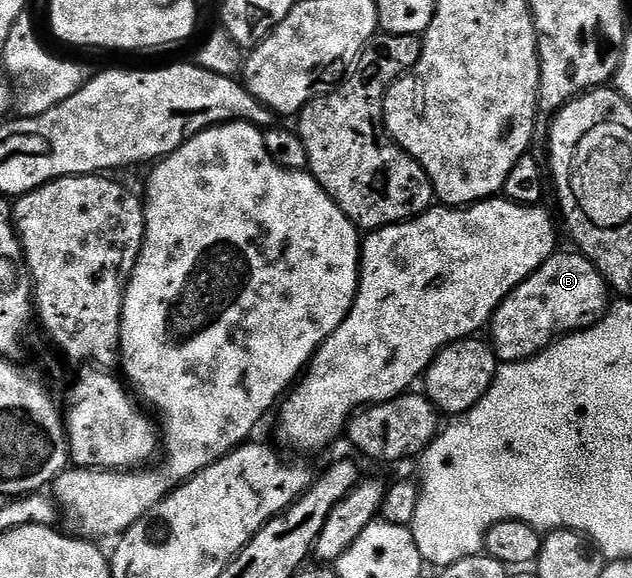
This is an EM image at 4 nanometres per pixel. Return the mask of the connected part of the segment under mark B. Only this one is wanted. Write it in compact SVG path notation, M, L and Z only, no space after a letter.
M579 251L561 252L554 252L553 256L546 259L528 279L515 286L507 295L507 299L503 299L501 306L493 313L491 348L496 353L498 362L528 361L552 345L557 338L596 325L605 316L606 308L611 301L611 290L601 278L601 273Z

